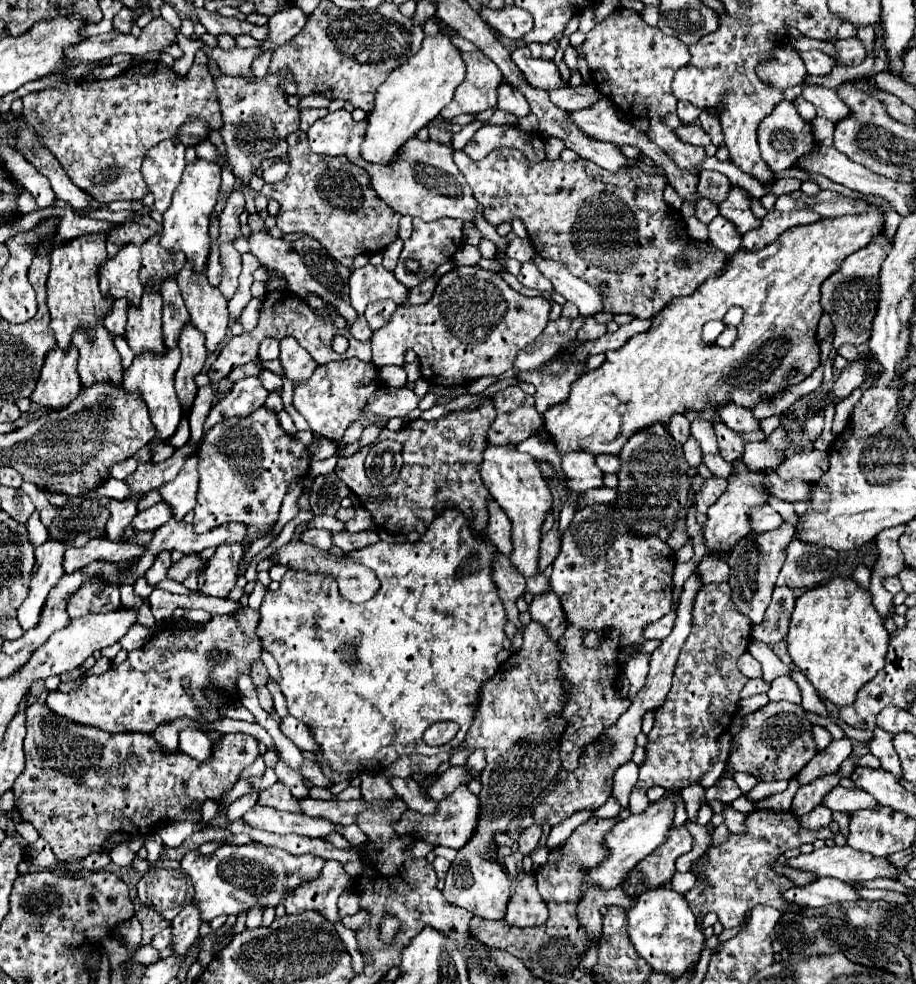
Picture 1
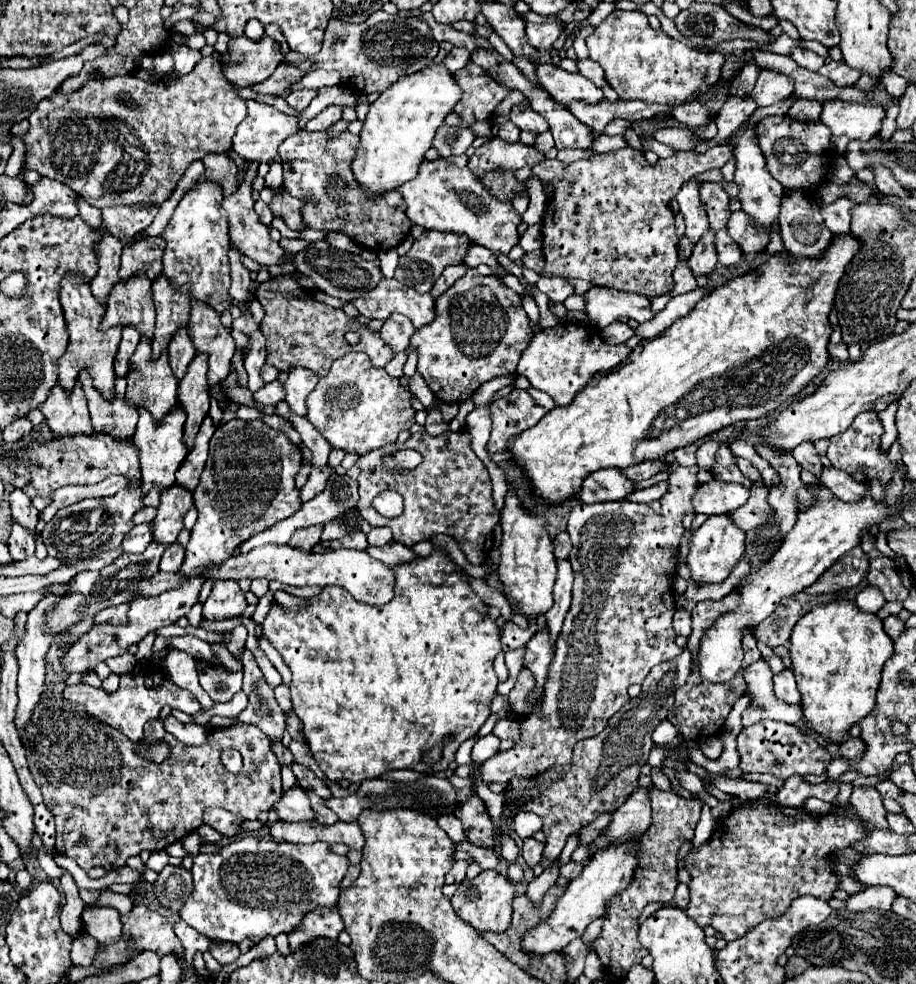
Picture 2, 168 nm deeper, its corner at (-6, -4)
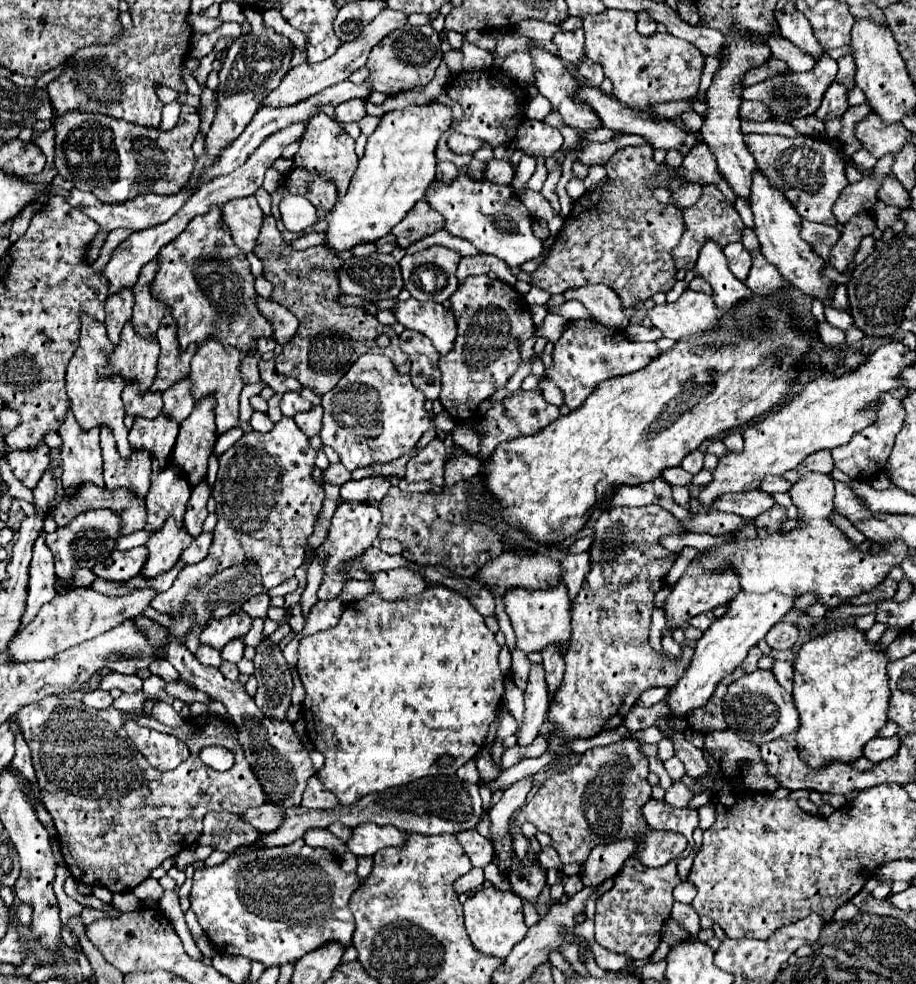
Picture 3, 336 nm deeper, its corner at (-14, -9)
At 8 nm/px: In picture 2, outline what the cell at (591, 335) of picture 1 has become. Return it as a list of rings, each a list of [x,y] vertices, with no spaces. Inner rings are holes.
[[[613,322],[607,328],[603,328],[601,334],[603,334],[605,342],[609,342],[609,344],[621,344],[621,342],[627,342],[635,334],[635,330],[629,324]]]

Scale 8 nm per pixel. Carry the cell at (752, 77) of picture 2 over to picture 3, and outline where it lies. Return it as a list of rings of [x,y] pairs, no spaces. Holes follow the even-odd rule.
[[[823,53],[823,59],[819,59],[819,63],[815,63],[815,67],[807,73],[789,73],[791,79],[787,79],[787,75],[777,75],[773,79],[767,79],[763,83],[745,87],[745,99],[759,99],[763,103],[767,103],[767,107],[771,107],[771,113],[777,117],[785,117],[785,119],[793,119],[793,117],[803,117],[803,115],[811,115],[819,109],[823,91],[835,81],[837,75],[837,61],[831,59],[827,53]]]

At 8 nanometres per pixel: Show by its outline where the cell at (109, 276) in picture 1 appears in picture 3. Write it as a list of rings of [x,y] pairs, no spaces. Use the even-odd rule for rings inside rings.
[[[127,321],[115,351],[109,355],[107,369],[103,371],[105,375],[119,373],[123,379],[137,379],[141,383],[141,391],[147,391],[157,373],[159,349],[157,339],[135,335],[133,323]]]

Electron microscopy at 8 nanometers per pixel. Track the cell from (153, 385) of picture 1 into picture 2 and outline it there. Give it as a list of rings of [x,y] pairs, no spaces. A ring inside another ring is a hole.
[[[179,406],[171,414],[167,414],[161,422],[155,422],[153,416],[147,410],[139,410],[139,422],[137,422],[137,432],[133,436],[133,442],[139,448],[139,464],[141,464],[141,478],[143,478],[141,492],[143,492],[143,496],[153,488],[165,490],[165,488],[175,484],[175,470],[181,466],[183,458],[187,456],[187,448],[181,442],[183,422],[185,422],[185,414]]]

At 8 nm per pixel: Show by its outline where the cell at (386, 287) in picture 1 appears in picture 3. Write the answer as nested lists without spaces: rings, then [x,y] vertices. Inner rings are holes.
[[[411,297],[407,301],[397,301],[393,313],[405,329],[415,329],[429,337],[433,347],[441,355],[451,351],[457,335],[457,325],[451,311],[445,309],[443,305],[423,303]]]

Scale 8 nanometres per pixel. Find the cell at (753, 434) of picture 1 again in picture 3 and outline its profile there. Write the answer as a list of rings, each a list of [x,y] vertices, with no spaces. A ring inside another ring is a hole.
[[[773,505],[771,511],[765,511],[755,519],[755,529],[759,539],[767,539],[773,533],[783,533],[781,525],[787,521],[787,509],[781,505]]]

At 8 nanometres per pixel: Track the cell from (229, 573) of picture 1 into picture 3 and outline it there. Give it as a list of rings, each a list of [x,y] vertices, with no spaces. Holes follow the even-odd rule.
[[[243,609],[227,615],[227,617],[209,619],[209,623],[205,625],[205,629],[201,633],[201,643],[221,649],[231,639],[245,635],[251,629],[251,623],[253,623],[253,619]]]

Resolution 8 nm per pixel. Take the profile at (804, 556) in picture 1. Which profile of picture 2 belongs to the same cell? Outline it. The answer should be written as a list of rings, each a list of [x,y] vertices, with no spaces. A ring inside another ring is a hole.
[[[855,546],[851,554],[843,554],[839,562],[835,562],[813,586],[809,586],[809,594],[835,594],[841,590],[849,590],[861,584],[861,580],[869,572],[869,558]]]

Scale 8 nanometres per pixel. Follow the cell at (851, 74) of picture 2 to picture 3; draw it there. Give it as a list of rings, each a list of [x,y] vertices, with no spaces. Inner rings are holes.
[[[833,81],[829,85],[829,89],[825,91],[823,95],[823,101],[821,101],[821,107],[817,109],[817,117],[819,119],[825,119],[825,117],[835,117],[835,115],[841,115],[847,111],[847,95],[849,95],[849,87],[845,87],[843,83],[839,81]]]

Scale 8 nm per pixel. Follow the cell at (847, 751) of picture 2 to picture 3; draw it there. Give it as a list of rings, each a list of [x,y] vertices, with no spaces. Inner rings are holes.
[[[875,737],[871,739],[865,747],[863,747],[863,757],[873,761],[873,763],[879,763],[883,759],[889,759],[897,753],[899,749],[899,737],[889,737],[889,739],[883,739],[883,737]]]

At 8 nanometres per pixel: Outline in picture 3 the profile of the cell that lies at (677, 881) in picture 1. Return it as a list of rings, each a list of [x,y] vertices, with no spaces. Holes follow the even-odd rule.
[[[675,901],[673,911],[671,911],[671,917],[673,917],[683,929],[687,929],[693,937],[697,937],[697,933],[699,933],[699,929],[701,929],[701,927],[699,927],[699,915],[697,915],[697,911],[695,911],[691,905]]]

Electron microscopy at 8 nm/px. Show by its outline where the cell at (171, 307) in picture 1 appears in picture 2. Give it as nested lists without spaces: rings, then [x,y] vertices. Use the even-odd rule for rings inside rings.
[[[181,328],[175,338],[169,344],[169,364],[175,372],[175,378],[183,378],[183,374],[187,372],[189,362],[195,358],[195,348],[191,344],[191,340],[187,340],[187,328]]]

